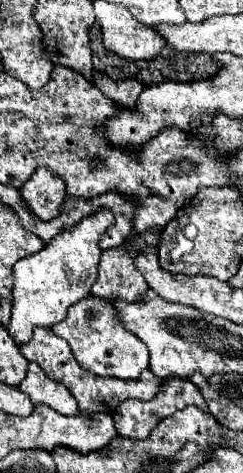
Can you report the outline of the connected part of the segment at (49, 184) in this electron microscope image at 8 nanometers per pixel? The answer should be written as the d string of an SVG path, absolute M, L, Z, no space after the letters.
M38 169L26 185L22 185L22 197L28 201L30 211L44 221L58 215L58 209L66 195L66 185L50 169Z

